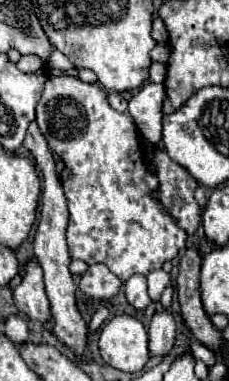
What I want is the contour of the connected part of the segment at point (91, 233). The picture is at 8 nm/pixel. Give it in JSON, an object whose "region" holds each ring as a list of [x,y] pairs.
{"region":[[[72,74],[48,76],[36,106],[36,122],[50,150],[56,152],[70,170],[70,178],[64,182],[64,194],[70,210],[66,240],[72,258],[84,260],[86,264],[104,262],[126,282],[132,274],[148,274],[150,270],[162,268],[166,260],[172,260],[180,248],[184,248],[186,232],[180,230],[172,216],[150,196],[150,192],[158,188],[158,178],[148,170],[146,152],[132,116],[128,112],[116,112],[100,86],[86,84]]]}

